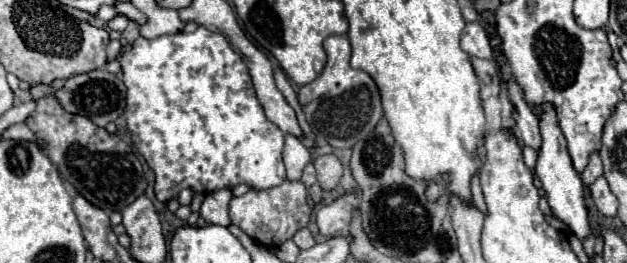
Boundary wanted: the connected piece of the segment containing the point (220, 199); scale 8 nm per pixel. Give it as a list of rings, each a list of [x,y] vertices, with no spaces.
[[[228,188],[206,194],[206,198],[204,198],[202,206],[200,206],[200,216],[208,224],[228,226],[230,224],[230,218],[228,218],[228,202],[230,202],[230,198],[232,198],[232,190],[228,190]]]

